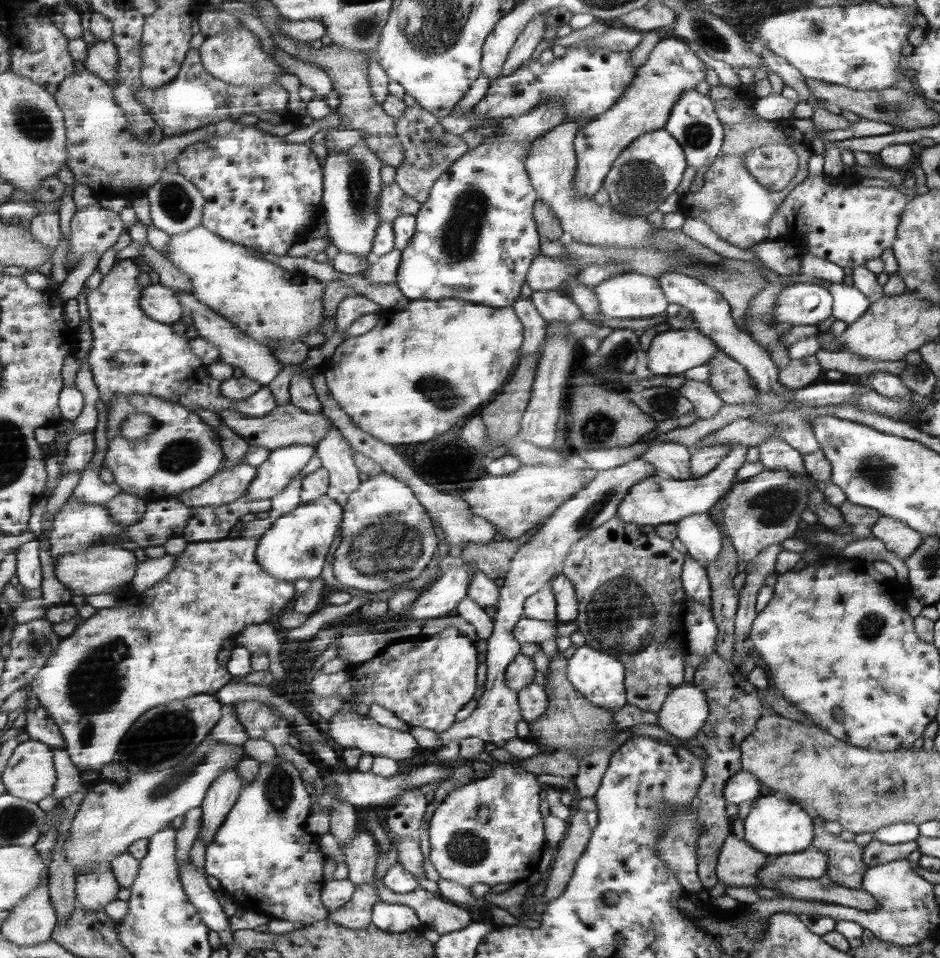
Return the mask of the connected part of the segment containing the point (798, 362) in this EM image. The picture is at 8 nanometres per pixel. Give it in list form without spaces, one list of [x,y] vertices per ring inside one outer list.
[[[812,356],[791,359],[778,369],[778,383],[789,390],[810,385],[821,374],[817,359]]]

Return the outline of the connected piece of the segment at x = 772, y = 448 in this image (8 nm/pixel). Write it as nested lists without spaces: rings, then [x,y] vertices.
[[[770,436],[762,446],[758,447],[758,461],[764,466],[764,469],[781,469],[791,471],[803,478],[809,477],[802,465],[801,453],[793,448],[789,448],[784,442]]]

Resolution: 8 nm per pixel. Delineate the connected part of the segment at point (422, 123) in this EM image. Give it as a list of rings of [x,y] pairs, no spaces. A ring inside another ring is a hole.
[[[417,104],[404,108],[401,116],[395,120],[394,129],[404,150],[403,160],[395,169],[394,180],[407,196],[413,197],[422,205],[427,200],[435,179],[466,152],[467,144],[459,135],[446,132],[437,122],[437,117]]]

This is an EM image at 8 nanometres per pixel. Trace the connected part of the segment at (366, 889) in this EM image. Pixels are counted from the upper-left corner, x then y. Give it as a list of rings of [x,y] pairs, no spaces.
[[[371,884],[355,886],[354,895],[343,907],[329,911],[326,918],[343,928],[365,928],[370,923],[373,906],[378,902]]]

